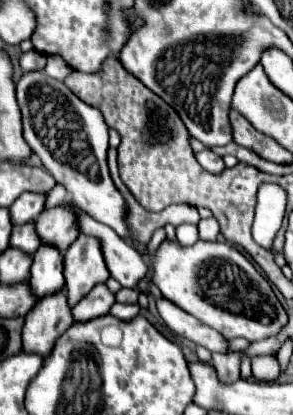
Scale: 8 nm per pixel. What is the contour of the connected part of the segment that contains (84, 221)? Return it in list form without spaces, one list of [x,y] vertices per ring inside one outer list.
[[[79,210],[79,226],[81,232],[91,232],[93,236],[99,236],[99,240],[103,240],[103,254],[111,276],[123,288],[137,288],[137,284],[149,272],[139,252],[135,252],[125,240],[119,240],[119,236],[111,232],[111,228],[103,228],[103,224],[95,224],[95,220],[91,220],[83,210]]]

